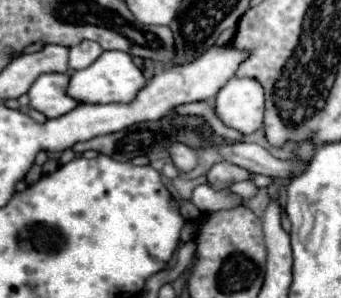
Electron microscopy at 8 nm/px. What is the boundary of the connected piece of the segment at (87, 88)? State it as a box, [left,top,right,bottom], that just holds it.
[67,51,145,103]

